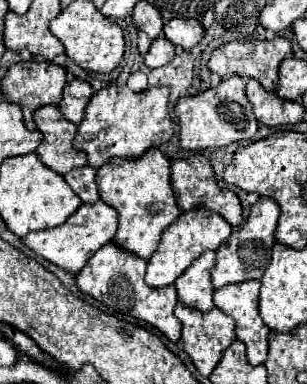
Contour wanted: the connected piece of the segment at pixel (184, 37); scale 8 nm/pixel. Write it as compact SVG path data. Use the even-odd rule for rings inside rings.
M171 19L169 23L165 23L163 33L173 45L191 49L203 39L205 27L197 19Z

